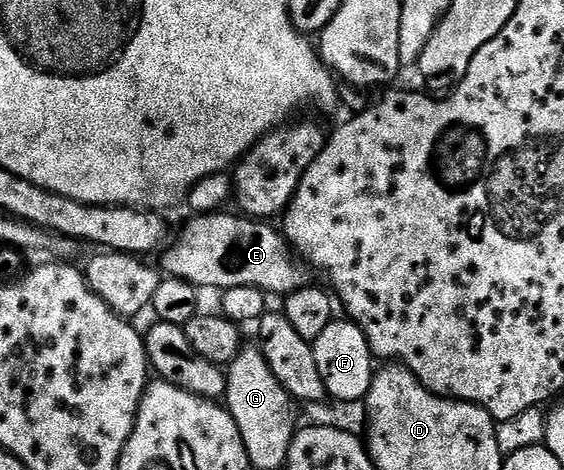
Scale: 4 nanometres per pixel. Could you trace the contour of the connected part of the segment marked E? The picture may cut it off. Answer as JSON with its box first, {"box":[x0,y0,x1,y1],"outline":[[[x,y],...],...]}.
{"box":[162,213,309,297],"outline":[[[212,213],[191,217],[180,229],[179,236],[176,239],[174,236],[162,252],[162,274],[192,283],[196,289],[216,287],[216,292],[219,293],[234,287],[255,287],[272,296],[286,297],[291,292],[308,286],[309,268],[287,246],[282,230],[275,228],[274,231],[270,227],[272,224],[267,221],[244,217],[239,213],[227,214]]]}

